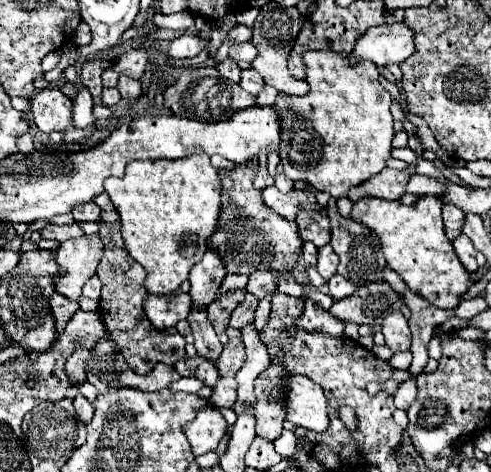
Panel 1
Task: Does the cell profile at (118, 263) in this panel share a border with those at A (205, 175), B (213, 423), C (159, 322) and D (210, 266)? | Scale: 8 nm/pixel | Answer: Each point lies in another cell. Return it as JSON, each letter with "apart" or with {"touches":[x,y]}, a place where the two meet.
{"A":{"touches":[123,241]},"B":"apart","C":{"touches":[148,318]},"D":"apart"}

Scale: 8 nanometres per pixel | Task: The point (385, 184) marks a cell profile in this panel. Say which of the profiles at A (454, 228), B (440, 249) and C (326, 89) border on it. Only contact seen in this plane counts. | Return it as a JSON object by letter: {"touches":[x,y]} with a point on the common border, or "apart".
{"A":"apart","B":{"touches":[376,197]},"C":{"touches":[366,180]}}

